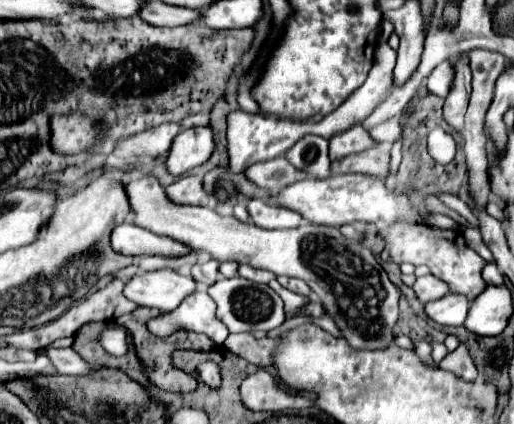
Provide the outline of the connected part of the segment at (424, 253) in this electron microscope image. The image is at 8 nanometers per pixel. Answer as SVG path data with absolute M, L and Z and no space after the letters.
M395 223L381 231L383 239L387 241L391 259L395 263L411 263L411 265L427 265L431 273L439 279L443 279L453 293L465 295L469 301L473 301L479 293L485 291L487 283L481 277L481 269L485 267L485 261L467 247L461 231L443 231L427 225L413 225L413 223Z

